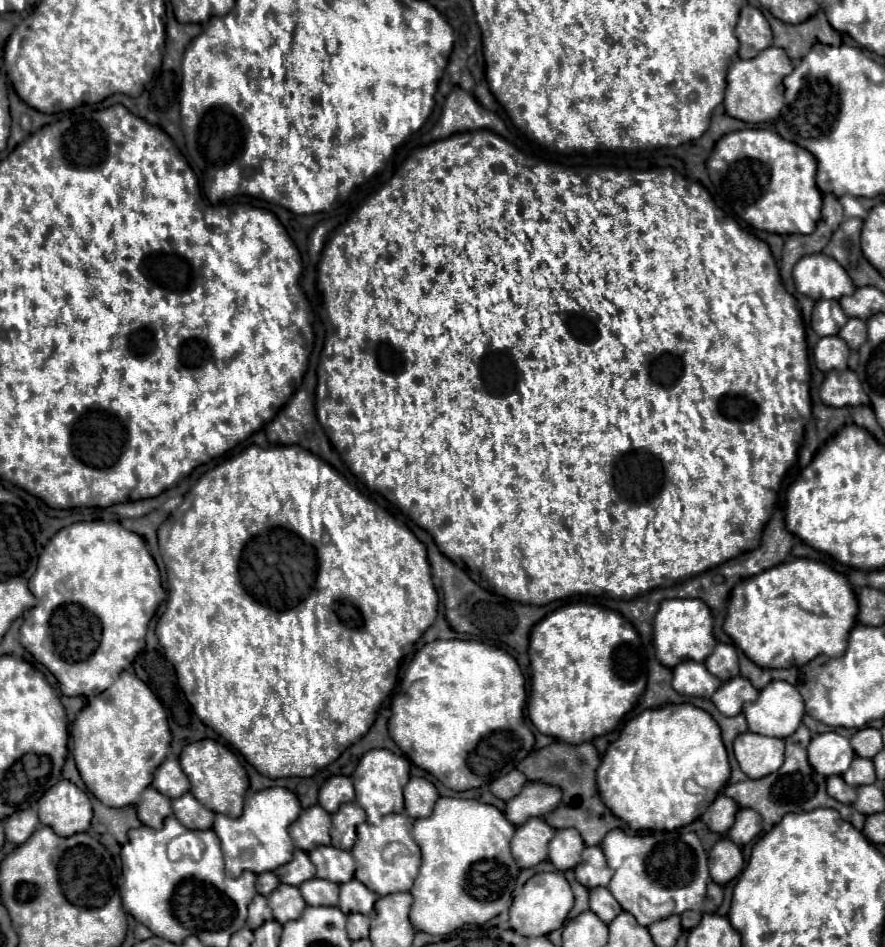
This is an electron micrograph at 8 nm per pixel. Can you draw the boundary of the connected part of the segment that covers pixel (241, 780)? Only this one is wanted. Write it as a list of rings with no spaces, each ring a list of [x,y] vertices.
[[[202,739],[196,743],[190,743],[180,753],[180,765],[184,773],[190,779],[190,793],[208,809],[214,813],[224,813],[228,817],[238,817],[244,795],[248,789],[248,775],[238,757],[220,741],[216,739]]]

